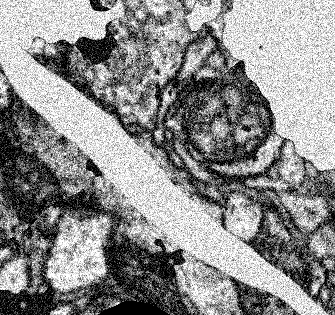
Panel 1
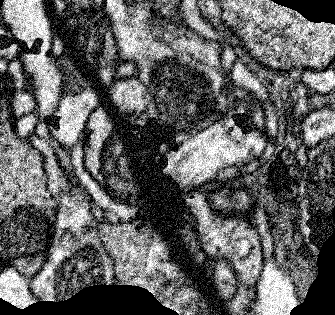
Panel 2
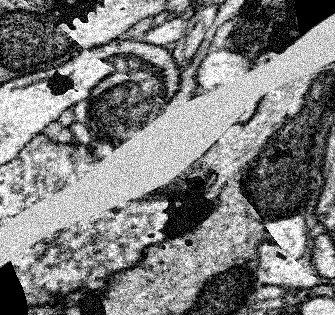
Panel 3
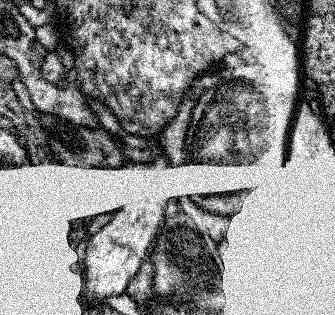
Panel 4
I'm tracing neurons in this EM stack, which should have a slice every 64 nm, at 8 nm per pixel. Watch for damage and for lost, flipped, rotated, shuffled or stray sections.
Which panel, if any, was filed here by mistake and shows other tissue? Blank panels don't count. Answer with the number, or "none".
none

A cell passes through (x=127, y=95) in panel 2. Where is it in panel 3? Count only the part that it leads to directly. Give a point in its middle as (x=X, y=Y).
(x=223, y=72)

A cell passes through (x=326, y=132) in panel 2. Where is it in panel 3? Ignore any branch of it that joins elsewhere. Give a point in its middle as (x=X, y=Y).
(x=322, y=314)

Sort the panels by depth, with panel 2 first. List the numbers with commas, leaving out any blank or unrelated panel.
2, 4, 1, 3

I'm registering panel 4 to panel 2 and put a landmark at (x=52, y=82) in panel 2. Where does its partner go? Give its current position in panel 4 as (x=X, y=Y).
(x=298, y=146)

